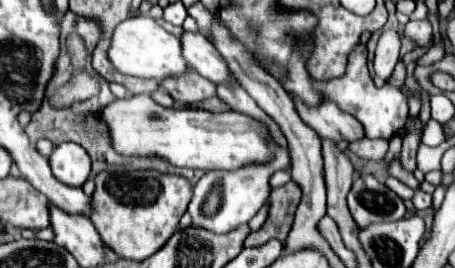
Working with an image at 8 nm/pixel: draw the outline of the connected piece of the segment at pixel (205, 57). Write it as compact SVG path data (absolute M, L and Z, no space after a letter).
M185 31L181 35L181 53L187 65L199 75L211 79L217 85L229 83L231 71L227 69L227 63L223 63L223 57L219 57L219 51L207 41L205 35Z

